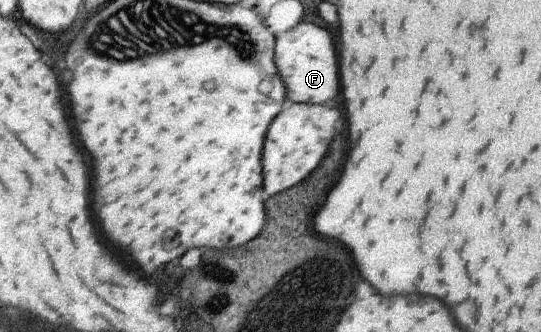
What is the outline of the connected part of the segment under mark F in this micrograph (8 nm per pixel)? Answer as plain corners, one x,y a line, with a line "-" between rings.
302,22
274,36
274,62
285,84
287,102
322,105
340,92
338,60
332,36
326,28

